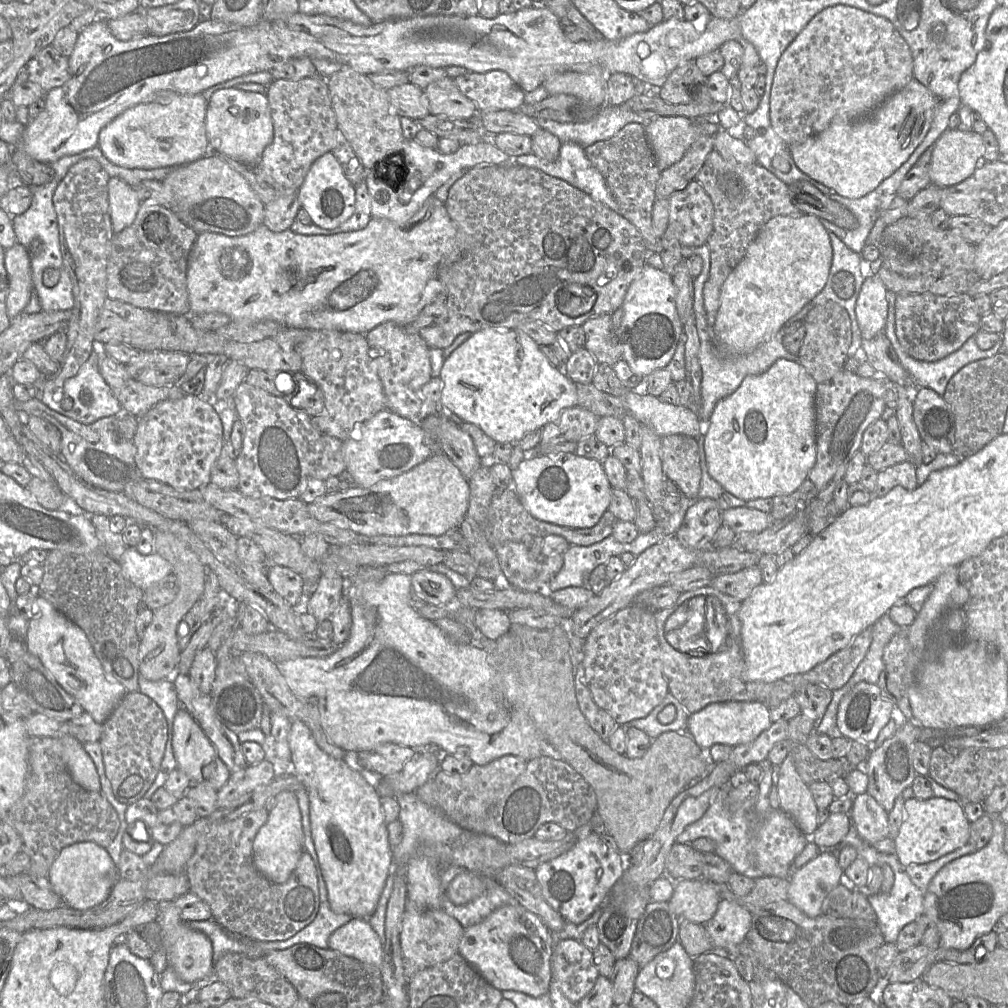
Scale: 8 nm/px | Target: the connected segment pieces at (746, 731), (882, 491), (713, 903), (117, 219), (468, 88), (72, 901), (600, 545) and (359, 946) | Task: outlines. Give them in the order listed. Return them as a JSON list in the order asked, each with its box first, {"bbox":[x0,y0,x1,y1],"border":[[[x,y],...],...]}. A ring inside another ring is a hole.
[{"bbox":[687,701,770,750],"border":[[[729,701],[711,703],[702,710],[692,713],[688,718],[687,732],[703,750],[714,744],[727,744],[732,747],[756,739],[770,727],[769,707],[758,701]]]},{"bbox":[872,461,917,497],"border":[[[910,461],[888,467],[878,473],[876,488],[872,493],[873,497],[883,497],[896,486],[902,486],[907,490],[914,490],[917,487],[917,467]]]},{"bbox":[668,878,720,924],"border":[[[698,878],[676,881],[668,904],[679,919],[705,924],[714,916],[720,900],[719,884]]]},{"bbox":[108,177,142,234],"border":[[[110,177],[108,191],[112,227],[117,234],[134,222],[142,200],[136,188],[118,177]]]},{"bbox":[453,70,525,112],"border":[[[501,70],[485,73],[467,71],[453,79],[459,90],[472,100],[479,112],[495,110],[517,110],[524,103],[525,92],[510,76]]]},{"bbox":[48,842,118,910],"border":[[[79,842],[63,848],[48,873],[52,890],[66,906],[76,910],[87,910],[105,902],[118,879],[118,869],[110,855],[94,842]]]},{"bbox":[538,535,632,597],"border":[[[613,535],[590,546],[571,545],[563,553],[564,564],[561,570],[545,590],[538,592],[549,597],[552,592],[567,587],[591,589],[587,583],[591,572],[597,566],[605,565],[611,557],[620,557],[625,552],[632,553],[630,546],[617,541]]]},{"bbox":[328,918,383,968],"border":[[[352,918],[330,936],[328,948],[381,968],[383,944],[368,919]]]}]

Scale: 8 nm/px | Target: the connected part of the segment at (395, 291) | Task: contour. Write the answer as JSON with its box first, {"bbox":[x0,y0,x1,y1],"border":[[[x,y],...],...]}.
{"bbox":[187,195,459,334],"border":[[[434,195],[429,196],[421,208],[405,222],[396,223],[387,218],[372,217],[365,228],[351,232],[332,235],[302,235],[289,229],[282,232],[272,232],[264,224],[243,236],[201,232],[198,233],[188,259],[187,289],[191,315],[219,312],[228,315],[231,320],[272,320],[290,328],[341,330],[362,334],[366,334],[376,326],[389,321],[401,326],[407,326],[418,317],[422,309],[442,290],[446,283],[447,273],[459,257],[457,228],[450,219],[444,203]]]}

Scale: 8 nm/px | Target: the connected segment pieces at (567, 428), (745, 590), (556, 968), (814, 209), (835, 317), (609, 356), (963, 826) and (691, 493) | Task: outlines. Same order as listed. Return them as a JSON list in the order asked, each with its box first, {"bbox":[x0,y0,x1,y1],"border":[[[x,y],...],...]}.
[{"bbox":[540,406,599,443],"border":[[[579,406],[566,408],[555,421],[542,428],[540,443],[547,443],[553,438],[564,438],[578,443],[595,434],[598,421],[599,417],[585,408]]]},{"bbox":[709,565,762,602],"border":[[[755,565],[735,573],[716,576],[709,586],[743,602],[762,581],[761,570]]]},{"bbox":[550,939,599,1004],"border":[[[564,939],[555,944],[550,958],[550,970],[551,981],[554,981],[562,994],[574,1004],[578,1004],[592,990],[599,976],[593,962],[593,951],[575,939]]]},{"bbox":[788,180,855,229],"border":[[[805,180],[788,185],[790,198],[802,213],[826,219],[844,229],[855,229],[855,216],[842,204],[824,195],[818,188]]]},{"bbox":[798,301,852,384],"border":[[[833,301],[815,306],[805,319],[806,335],[798,354],[798,362],[820,384],[844,369],[852,342],[851,320],[846,309]]]},{"bbox":[583,314,622,366],"border":[[[609,314],[588,319],[583,325],[584,347],[598,363],[613,366],[622,358],[622,346],[613,332],[612,316]]]},{"bbox":[894,796,970,864],"border":[[[933,796],[929,799],[906,799],[905,819],[894,838],[895,854],[899,861],[909,864],[925,864],[966,845],[970,837],[970,823],[960,801]]]},{"bbox":[661,434,701,500],"border":[[[674,434],[662,437],[661,443],[661,461],[664,475],[677,485],[681,495],[691,500],[698,499],[701,481],[698,440],[684,434]]]}]

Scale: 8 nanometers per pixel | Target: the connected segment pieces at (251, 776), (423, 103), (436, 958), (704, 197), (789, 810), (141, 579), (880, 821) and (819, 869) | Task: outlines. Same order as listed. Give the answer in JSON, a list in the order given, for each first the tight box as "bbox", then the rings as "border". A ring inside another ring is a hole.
[{"bbox":[218,759,276,809],"border":[[[267,759],[231,774],[226,784],[218,790],[218,809],[229,807],[235,800],[255,788],[268,785],[275,777],[276,766]]]},{"bbox":[386,82,430,121],"border":[[[409,82],[386,91],[399,117],[408,117],[418,121],[430,114],[428,100],[420,87]]]},{"bbox":[400,909,464,987],"border":[[[405,909],[400,942],[407,987],[410,980],[419,971],[445,962],[459,953],[458,947],[464,929],[455,918],[446,914],[443,909],[425,912]]]},{"bbox":[668,179,713,247],"border":[[[696,179],[691,180],[669,197],[668,224],[673,226],[682,246],[699,247],[705,244],[713,230],[713,216],[712,200]]]},{"bbox":[779,752,818,837],"border":[[[789,752],[779,765],[779,809],[790,815],[800,830],[808,837],[815,832],[818,807],[807,785],[797,773],[794,759]]]},{"bbox":[117,546,173,591],"border":[[[132,546],[126,548],[117,562],[124,576],[143,591],[173,573],[172,565],[158,553],[142,555]]]},{"bbox":[850,792,890,845],"border":[[[867,792],[853,796],[850,818],[869,845],[890,836],[888,812]]]},{"bbox":[787,850,844,918],"border":[[[821,850],[814,859],[798,870],[791,872],[787,900],[811,918],[820,916],[826,896],[843,881],[844,870],[840,868],[835,852],[833,850]]]}]

